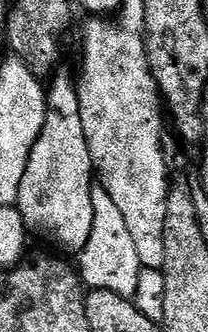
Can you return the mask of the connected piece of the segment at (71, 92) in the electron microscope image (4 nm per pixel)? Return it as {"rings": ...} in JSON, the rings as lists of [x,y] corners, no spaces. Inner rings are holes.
{"rings":[[[60,71],[46,85],[46,119],[28,156],[16,205],[26,227],[35,236],[37,233],[50,244],[79,255],[86,243],[90,243],[90,231],[94,231],[93,188],[92,156],[82,131],[77,82],[73,74],[71,77]]]}

